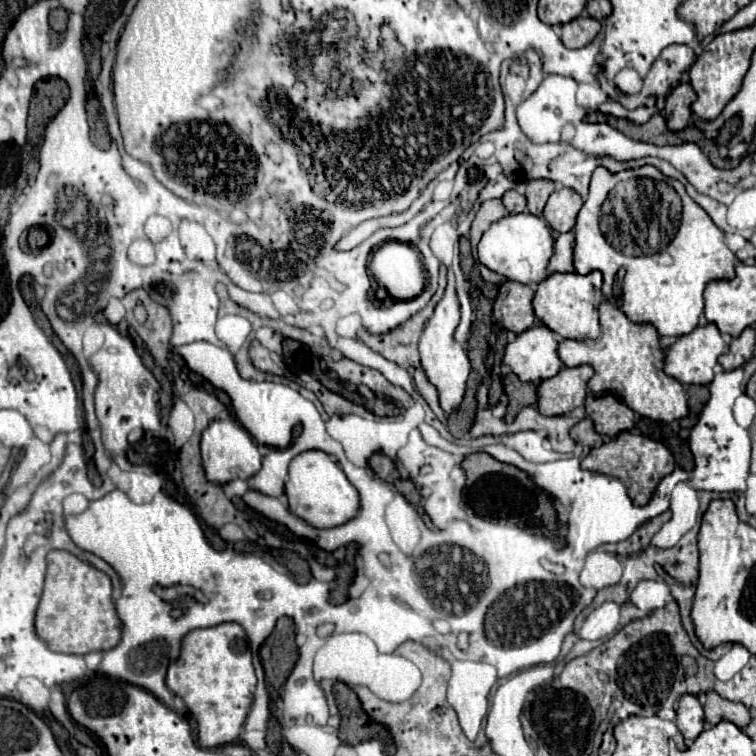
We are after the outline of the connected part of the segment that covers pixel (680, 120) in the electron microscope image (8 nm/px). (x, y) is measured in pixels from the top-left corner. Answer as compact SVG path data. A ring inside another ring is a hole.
M678 84L676 88L672 88L670 96L666 98L666 108L664 108L666 124L670 130L678 132L688 126L690 106L694 100L696 100L696 94L690 84Z

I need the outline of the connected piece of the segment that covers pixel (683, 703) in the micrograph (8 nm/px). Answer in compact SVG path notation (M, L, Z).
M684 694L678 700L676 708L676 726L680 728L682 736L692 742L704 730L704 712L698 696Z

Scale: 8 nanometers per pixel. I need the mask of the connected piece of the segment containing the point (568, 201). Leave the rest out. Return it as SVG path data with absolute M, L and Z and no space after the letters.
M558 188L550 194L544 206L544 218L556 232L570 232L576 224L576 216L582 204L584 202L576 190Z

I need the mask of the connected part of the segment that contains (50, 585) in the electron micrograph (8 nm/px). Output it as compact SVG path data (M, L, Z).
M52 550L44 594L36 612L36 632L54 652L88 654L114 648L122 636L122 622L114 608L110 578L66 550Z

